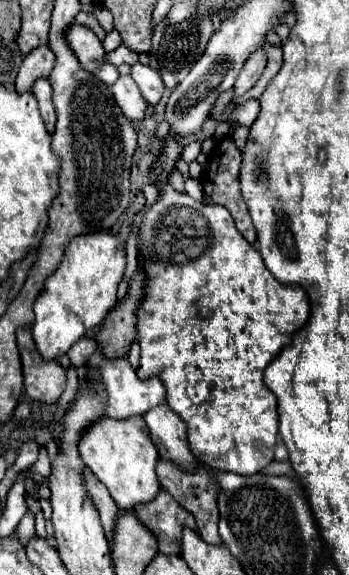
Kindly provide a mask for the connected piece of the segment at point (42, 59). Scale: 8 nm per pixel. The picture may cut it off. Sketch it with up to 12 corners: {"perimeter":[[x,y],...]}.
{"perimeter":[[48,45],[30,51],[18,71],[16,91],[32,89],[32,83],[54,67]]}

